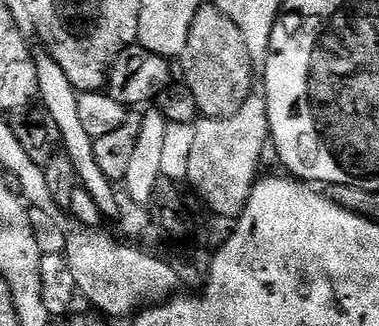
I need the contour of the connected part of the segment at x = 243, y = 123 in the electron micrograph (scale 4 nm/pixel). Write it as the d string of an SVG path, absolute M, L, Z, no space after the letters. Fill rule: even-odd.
M253 95L234 115L201 116L199 120L193 124L194 139L191 143L187 184L192 184L198 196L212 201L210 209L213 214L235 219L244 210L244 202L261 172L260 156L264 153L264 144L267 146L270 141L268 108L263 96ZM228 132L240 133L240 138L237 141L216 141L216 137L224 137Z

